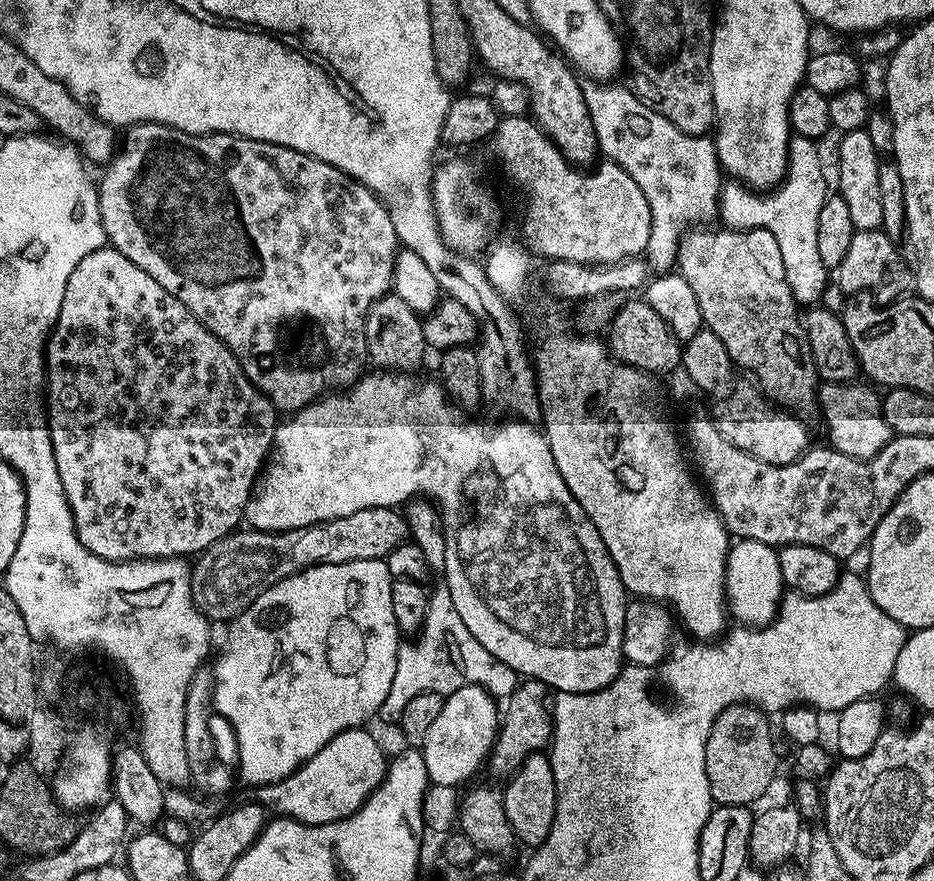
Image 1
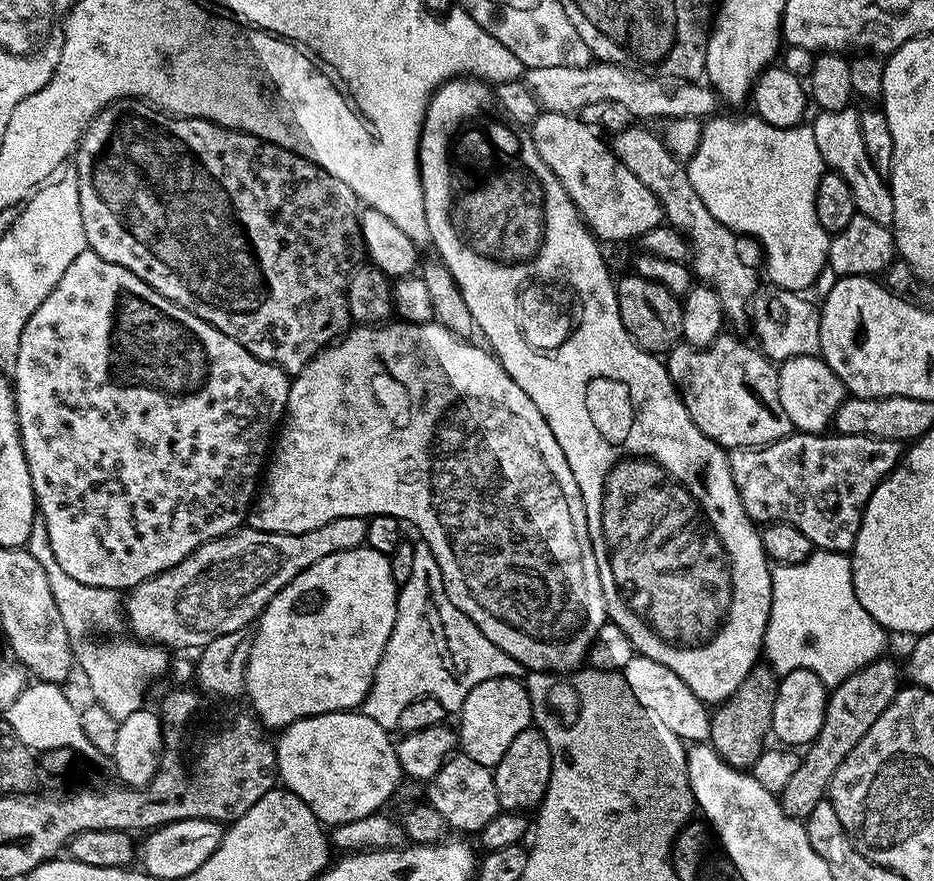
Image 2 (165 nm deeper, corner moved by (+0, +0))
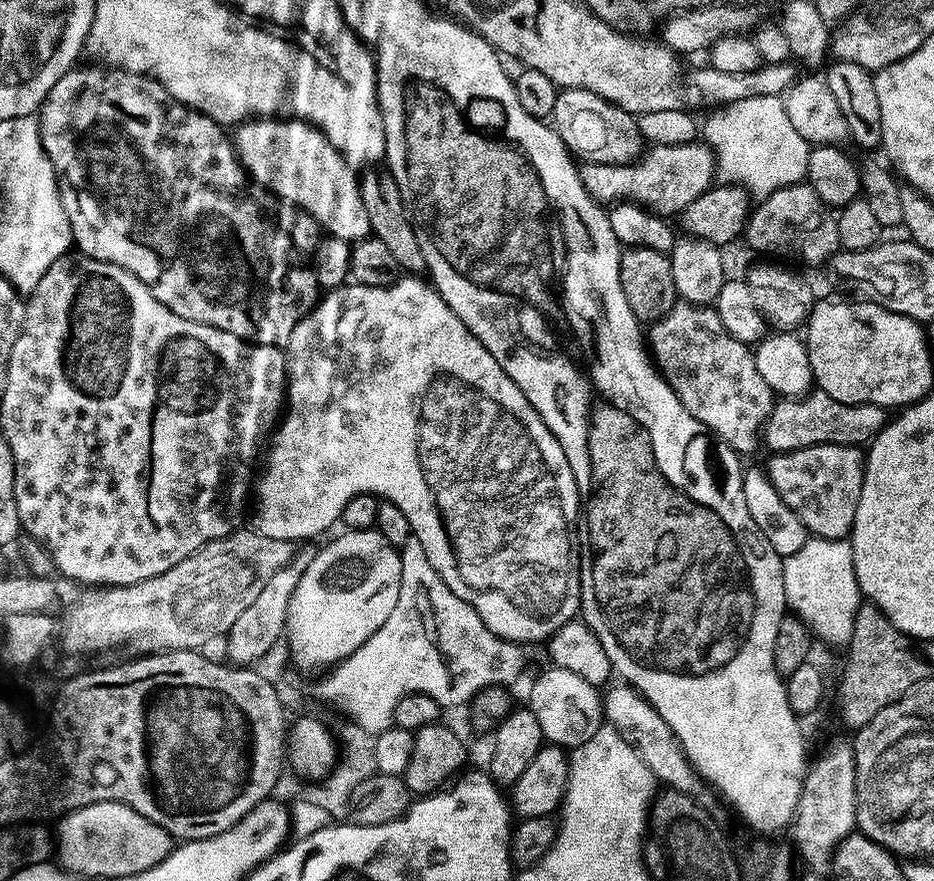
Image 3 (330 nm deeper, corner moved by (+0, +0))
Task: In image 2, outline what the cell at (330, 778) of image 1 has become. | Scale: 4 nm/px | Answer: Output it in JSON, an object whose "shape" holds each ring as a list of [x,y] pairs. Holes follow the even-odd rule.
{"shape":[[[363,711],[327,712],[295,720],[276,740],[276,769],[281,785],[298,795],[323,825],[336,827],[377,813],[395,792],[404,775],[391,733]]]}

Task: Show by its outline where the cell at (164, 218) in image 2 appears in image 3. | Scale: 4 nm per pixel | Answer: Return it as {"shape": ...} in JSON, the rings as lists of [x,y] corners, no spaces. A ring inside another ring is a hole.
{"shape":[[[74,66],[50,90],[43,104],[38,109],[40,121],[40,137],[52,164],[56,165],[60,182],[60,197],[66,210],[66,218],[70,218],[72,238],[75,247],[83,255],[93,256],[96,260],[110,262],[138,278],[174,314],[182,318],[190,318],[199,324],[214,326],[218,330],[226,330],[226,334],[234,334],[249,344],[287,345],[290,334],[294,334],[294,326],[307,312],[316,307],[322,296],[322,289],[316,283],[316,269],[312,263],[322,229],[313,216],[301,212],[292,204],[286,204],[279,196],[260,187],[244,170],[240,157],[236,155],[233,141],[223,127],[211,120],[206,114],[188,108],[166,86],[162,86],[154,78],[143,76],[137,72],[127,72],[121,68],[92,66],[96,68],[80,68]]]}

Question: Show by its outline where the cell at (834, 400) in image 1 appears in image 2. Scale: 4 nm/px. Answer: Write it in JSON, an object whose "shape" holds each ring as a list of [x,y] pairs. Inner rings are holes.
{"shape":[[[819,355],[799,356],[783,361],[778,368],[778,398],[782,398],[782,406],[786,409],[786,418],[790,418],[793,429],[797,432],[815,432],[824,434],[829,431],[830,425],[836,419],[838,406],[846,399],[844,384],[830,370],[830,366]]]}

